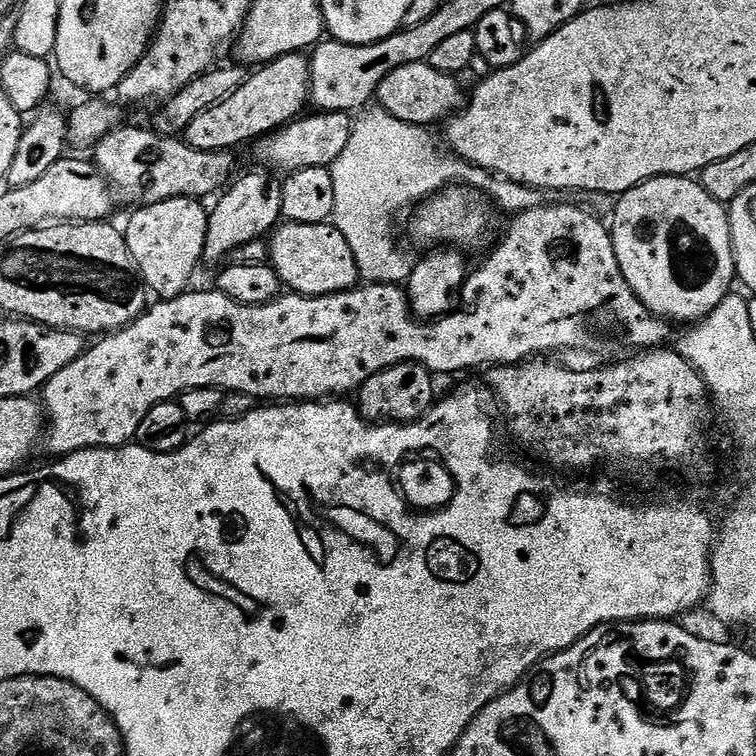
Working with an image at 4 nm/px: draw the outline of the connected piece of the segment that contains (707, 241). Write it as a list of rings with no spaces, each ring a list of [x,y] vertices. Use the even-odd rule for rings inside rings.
[[[656,176],[653,180],[642,182],[638,186],[634,186],[630,191],[623,193],[619,197],[620,200],[616,204],[616,213],[610,219],[610,231],[612,233],[612,245],[614,252],[618,254],[618,264],[622,270],[622,274],[626,278],[626,282],[630,282],[630,288],[634,290],[634,294],[642,303],[646,305],[654,315],[659,316],[665,322],[673,322],[672,320],[688,320],[687,322],[699,322],[704,317],[709,316],[714,310],[714,306],[718,306],[718,302],[722,302],[722,298],[726,298],[728,293],[733,291],[734,281],[737,279],[736,263],[734,262],[734,250],[732,249],[732,231],[730,230],[730,222],[728,221],[727,207],[721,201],[718,201],[710,195],[700,184],[699,179],[687,176]]]

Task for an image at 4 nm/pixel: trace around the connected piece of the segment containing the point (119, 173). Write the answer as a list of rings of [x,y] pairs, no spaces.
[[[124,127],[107,132],[95,145],[94,163],[109,185],[128,200],[140,200],[136,202],[147,206],[179,196],[205,198],[211,192],[219,193],[233,179],[236,160],[231,151],[203,152],[174,136],[162,136],[155,130],[147,132],[144,128]]]

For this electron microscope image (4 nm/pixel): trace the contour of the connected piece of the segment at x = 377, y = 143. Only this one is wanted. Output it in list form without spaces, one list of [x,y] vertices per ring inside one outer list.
[[[365,111],[360,114],[365,116],[355,117],[350,142],[346,142],[346,150],[338,154],[330,169],[334,178],[331,223],[350,245],[361,281],[398,285],[407,281],[414,267],[414,260],[396,245],[396,240],[392,237],[396,215],[403,208],[411,209],[446,187],[456,185],[476,188],[499,211],[501,208],[504,212],[512,212],[511,214],[544,207],[546,196],[541,189],[519,184],[505,176],[497,176],[495,172],[474,166],[443,147],[440,149],[432,141],[432,136],[428,133],[431,131],[425,125],[407,124],[394,118],[389,112],[375,111]]]

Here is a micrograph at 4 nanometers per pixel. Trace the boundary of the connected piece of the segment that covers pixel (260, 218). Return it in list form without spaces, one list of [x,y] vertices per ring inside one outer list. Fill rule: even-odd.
[[[271,171],[268,172],[246,173],[240,181],[237,179],[235,183],[219,197],[221,200],[218,201],[216,205],[211,205],[208,214],[206,246],[204,247],[205,261],[223,261],[230,254],[230,250],[238,250],[250,242],[261,239],[261,237],[271,233],[273,229],[281,223],[281,181],[279,179],[275,180],[275,178],[271,176],[273,173]]]

